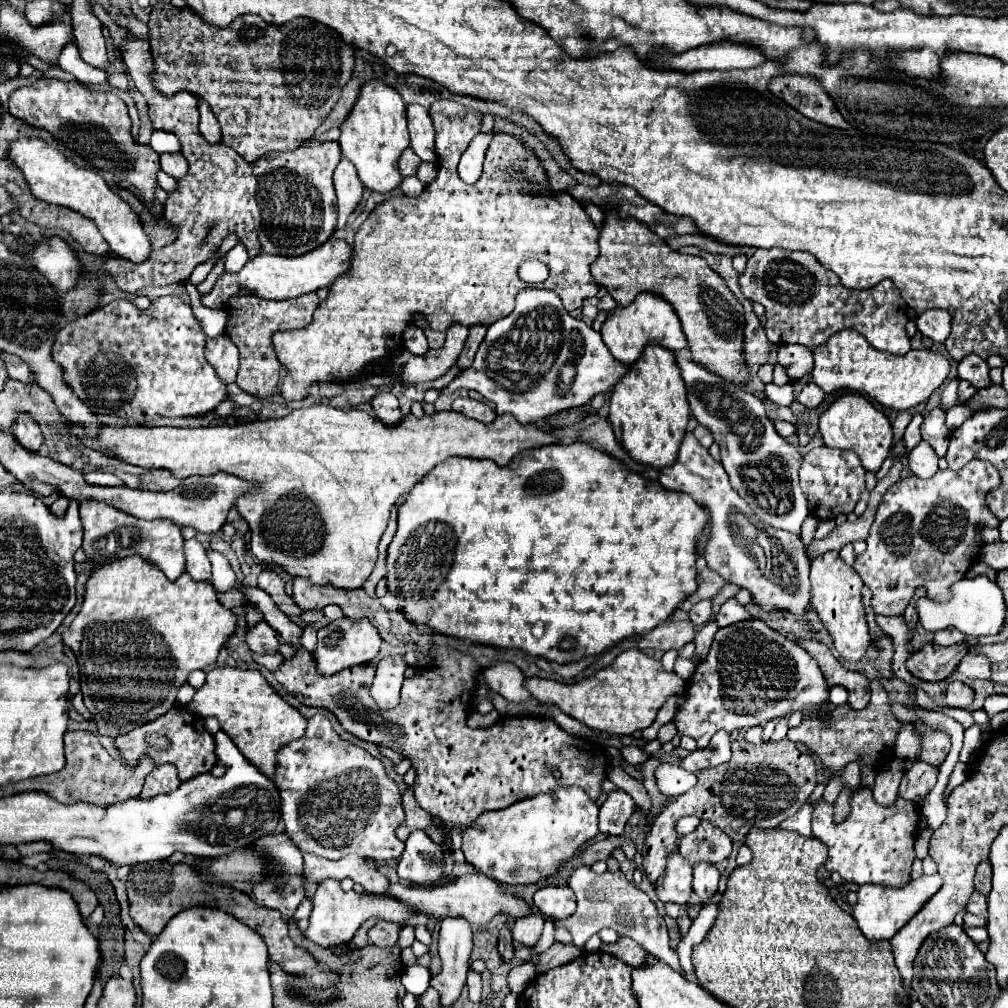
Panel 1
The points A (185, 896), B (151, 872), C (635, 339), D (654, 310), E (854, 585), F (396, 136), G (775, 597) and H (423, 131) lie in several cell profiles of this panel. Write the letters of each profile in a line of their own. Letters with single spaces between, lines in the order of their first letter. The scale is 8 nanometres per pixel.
A B
C D
E
F
G
H

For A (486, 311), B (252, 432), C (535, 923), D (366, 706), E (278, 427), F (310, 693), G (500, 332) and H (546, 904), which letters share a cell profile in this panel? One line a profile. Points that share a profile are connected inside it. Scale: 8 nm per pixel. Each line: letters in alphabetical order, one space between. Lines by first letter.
A
B E
C
D F
G
H

